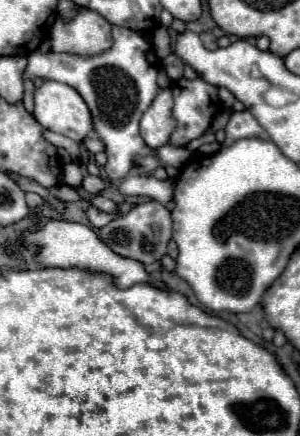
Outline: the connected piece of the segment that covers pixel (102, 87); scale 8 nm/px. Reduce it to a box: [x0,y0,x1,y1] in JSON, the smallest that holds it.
[23,27,159,181]

